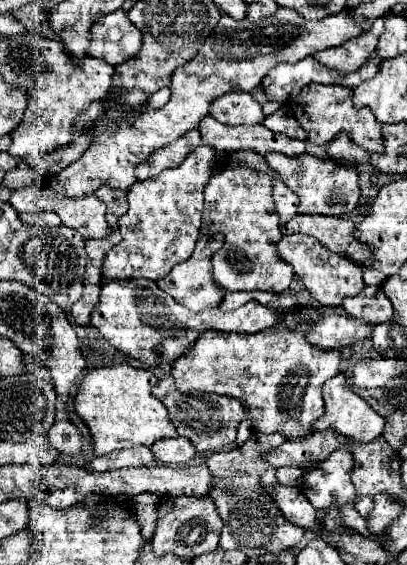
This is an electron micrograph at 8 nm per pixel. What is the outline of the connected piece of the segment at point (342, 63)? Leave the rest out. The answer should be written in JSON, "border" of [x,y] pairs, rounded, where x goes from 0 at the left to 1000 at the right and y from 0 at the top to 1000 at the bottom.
{"border":[[[941,30],[916,37],[916,51],[907,58],[887,58],[848,73],[848,80],[833,80],[828,87],[799,87],[789,94],[769,94],[769,101],[803,122],[828,122],[838,133],[857,133],[887,122],[902,112],[902,104],[916,101],[936,58],[941,58]]]}

